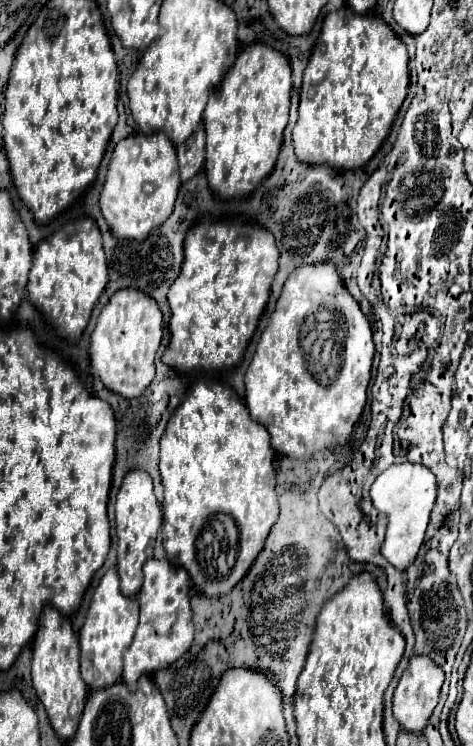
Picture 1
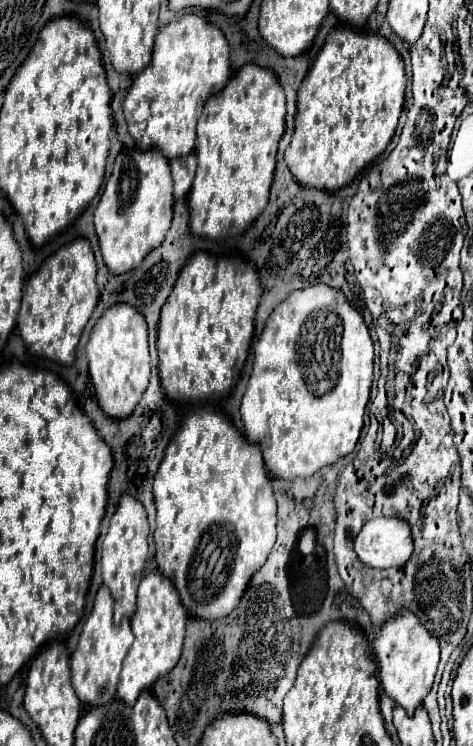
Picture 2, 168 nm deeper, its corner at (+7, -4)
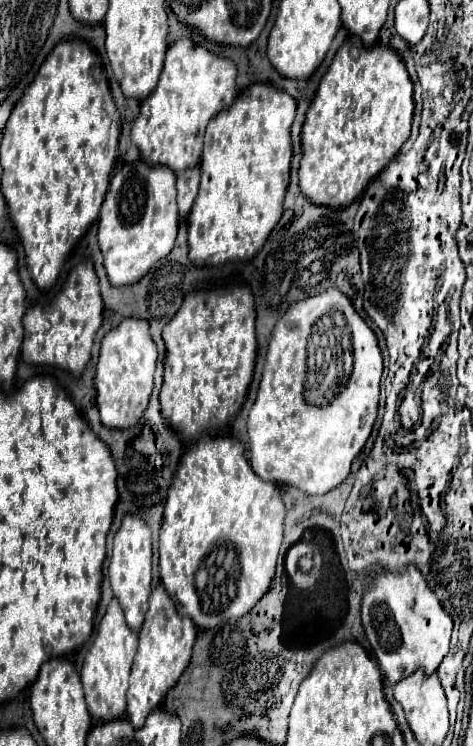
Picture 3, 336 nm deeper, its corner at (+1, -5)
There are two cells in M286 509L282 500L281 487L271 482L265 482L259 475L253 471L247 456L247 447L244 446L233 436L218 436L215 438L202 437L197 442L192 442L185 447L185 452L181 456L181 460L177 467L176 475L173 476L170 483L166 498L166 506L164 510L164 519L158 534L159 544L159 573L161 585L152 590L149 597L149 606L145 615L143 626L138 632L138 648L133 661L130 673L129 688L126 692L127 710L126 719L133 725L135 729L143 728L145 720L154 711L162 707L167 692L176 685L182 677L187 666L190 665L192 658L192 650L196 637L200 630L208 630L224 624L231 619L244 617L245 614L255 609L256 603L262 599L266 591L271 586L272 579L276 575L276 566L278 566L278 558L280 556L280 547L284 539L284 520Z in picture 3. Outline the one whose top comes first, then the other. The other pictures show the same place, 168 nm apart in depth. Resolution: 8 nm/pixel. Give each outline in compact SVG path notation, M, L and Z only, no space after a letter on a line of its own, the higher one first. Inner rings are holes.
M229 434L189 443L170 483L158 534L161 585L175 604L177 614L193 620L200 631L254 610L276 575L285 516L281 487L265 482L253 471L247 447L241 442Z
M162 585L152 590L143 626L138 632L138 648L126 692L126 719L135 729L143 728L151 712L162 707L167 692L187 670L198 632L193 620L177 614L175 604Z

